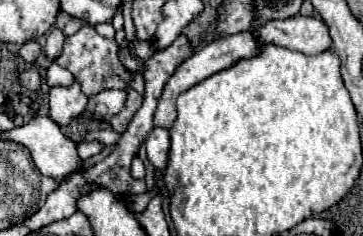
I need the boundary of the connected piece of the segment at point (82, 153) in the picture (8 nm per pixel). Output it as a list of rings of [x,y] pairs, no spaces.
[[[81,141],[79,143],[79,157],[89,159],[93,155],[99,155],[103,149],[105,149],[105,145],[101,141]]]

